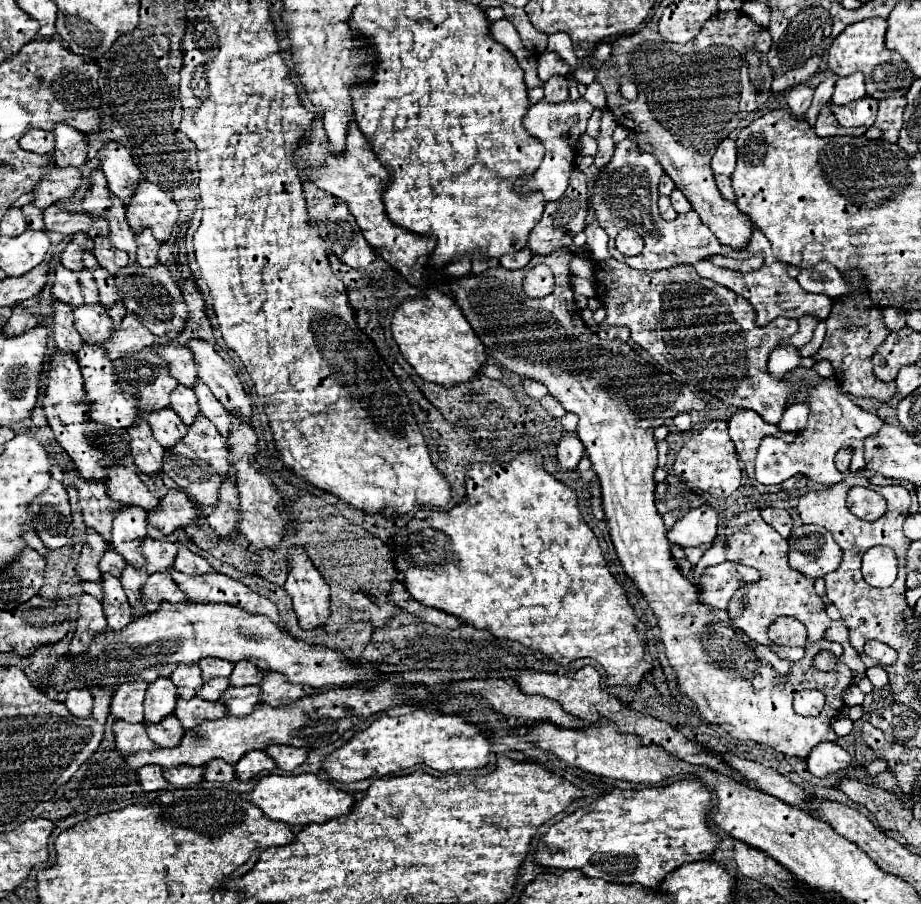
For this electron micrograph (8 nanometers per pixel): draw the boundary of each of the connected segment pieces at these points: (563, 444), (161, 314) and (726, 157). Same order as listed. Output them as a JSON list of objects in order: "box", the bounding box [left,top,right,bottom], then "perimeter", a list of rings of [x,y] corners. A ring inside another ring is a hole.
[{"box":[557,434,585,470],"perimeter":[[[565,434],[561,438],[561,442],[557,446],[557,458],[565,470],[575,470],[579,460],[583,458],[583,454],[585,454],[585,448],[575,434]]]},{"box":[115,264,187,338],"perimeter":[[[129,264],[121,268],[121,272],[115,276],[119,284],[119,292],[125,298],[125,308],[129,314],[135,314],[141,324],[145,324],[155,336],[171,334],[171,338],[183,330],[183,324],[187,320],[187,304],[181,296],[181,290],[177,288],[175,280],[171,278],[171,272],[167,266],[157,264],[153,268],[143,268],[139,264]]]},{"box":[711,138,737,176],"perimeter":[[[725,138],[717,150],[715,150],[715,156],[711,160],[711,168],[715,174],[725,174],[725,176],[731,176],[733,170],[735,170],[735,154],[737,154],[737,148],[735,148],[735,140],[731,138]]]}]

